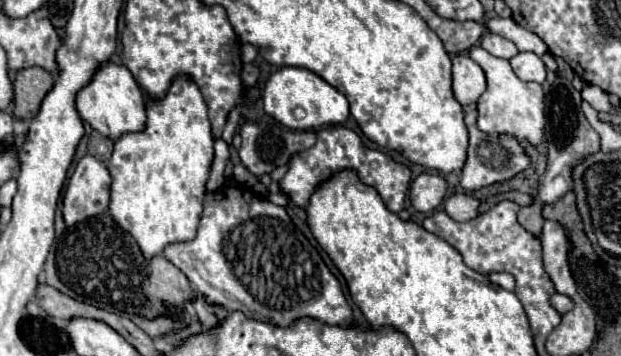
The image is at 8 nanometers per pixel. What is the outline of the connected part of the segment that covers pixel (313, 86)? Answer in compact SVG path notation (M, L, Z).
M285 66L273 72L263 88L263 110L277 122L293 130L318 129L337 125L349 118L349 102L333 86L323 82L315 72L307 68Z

